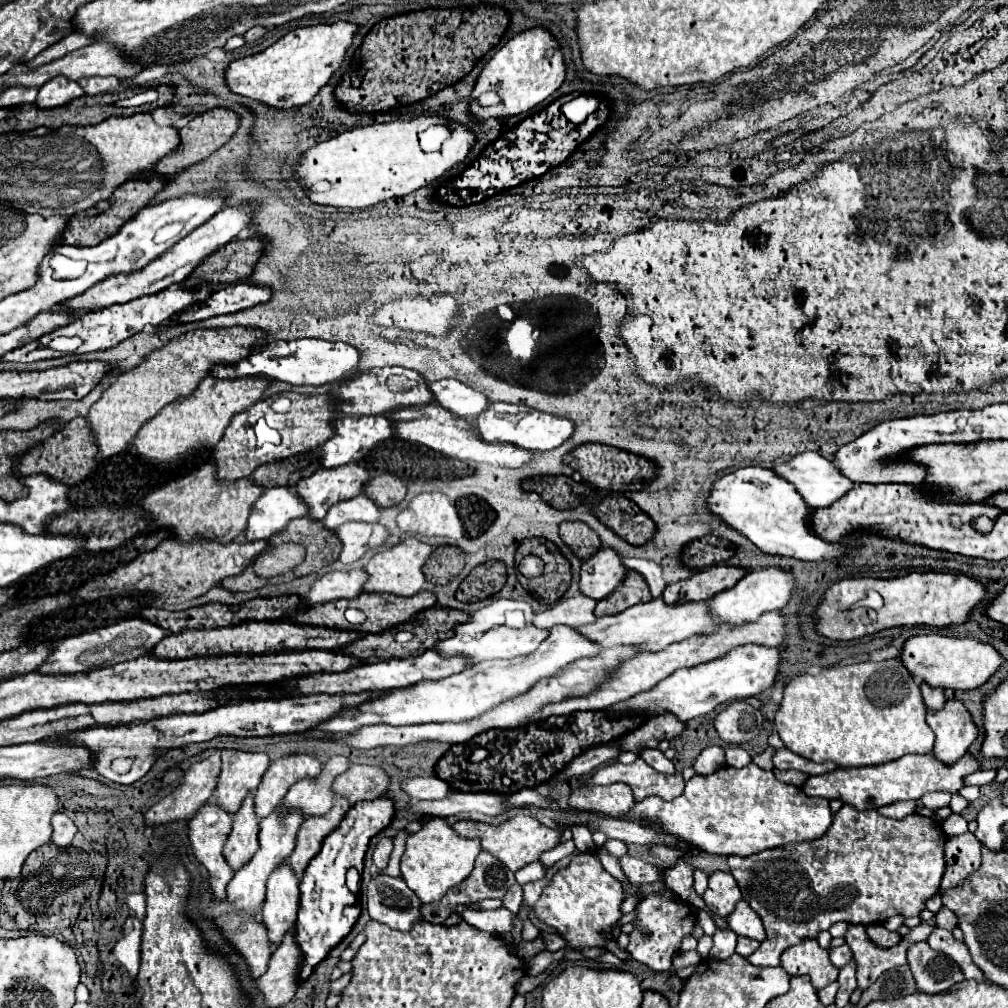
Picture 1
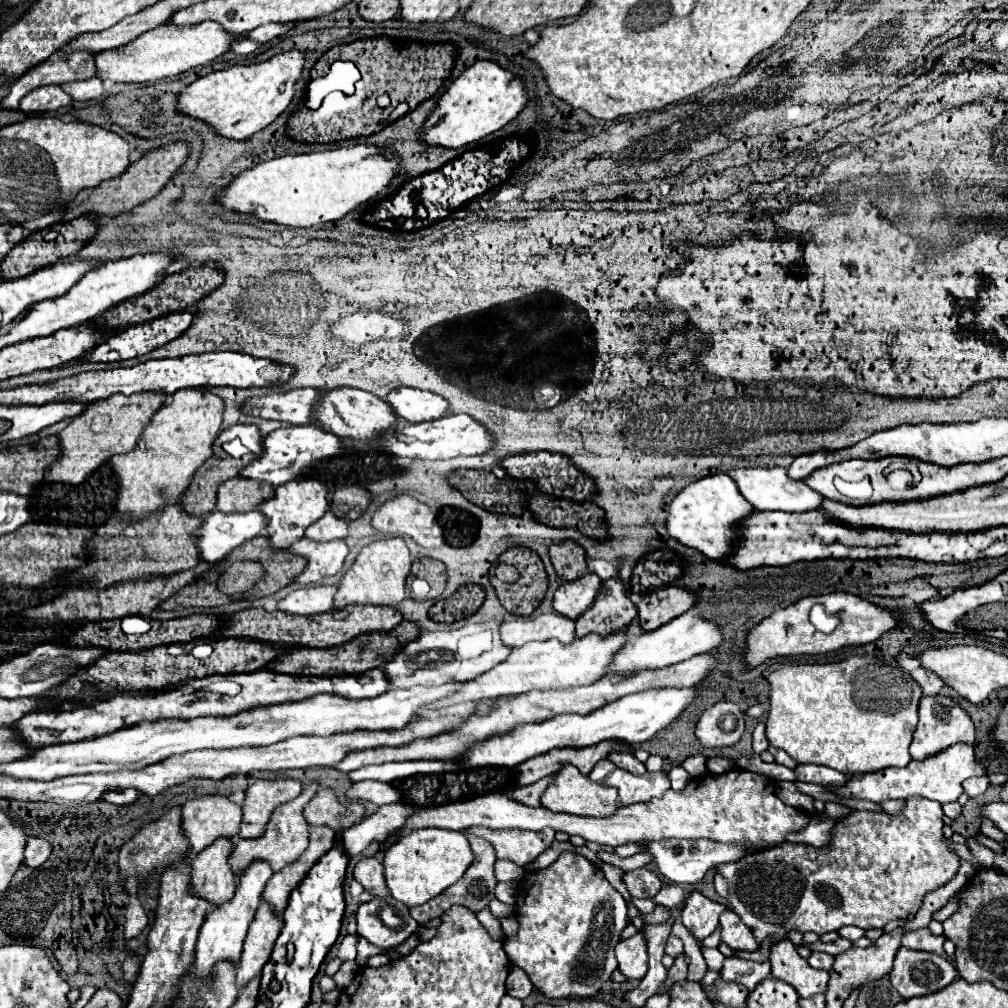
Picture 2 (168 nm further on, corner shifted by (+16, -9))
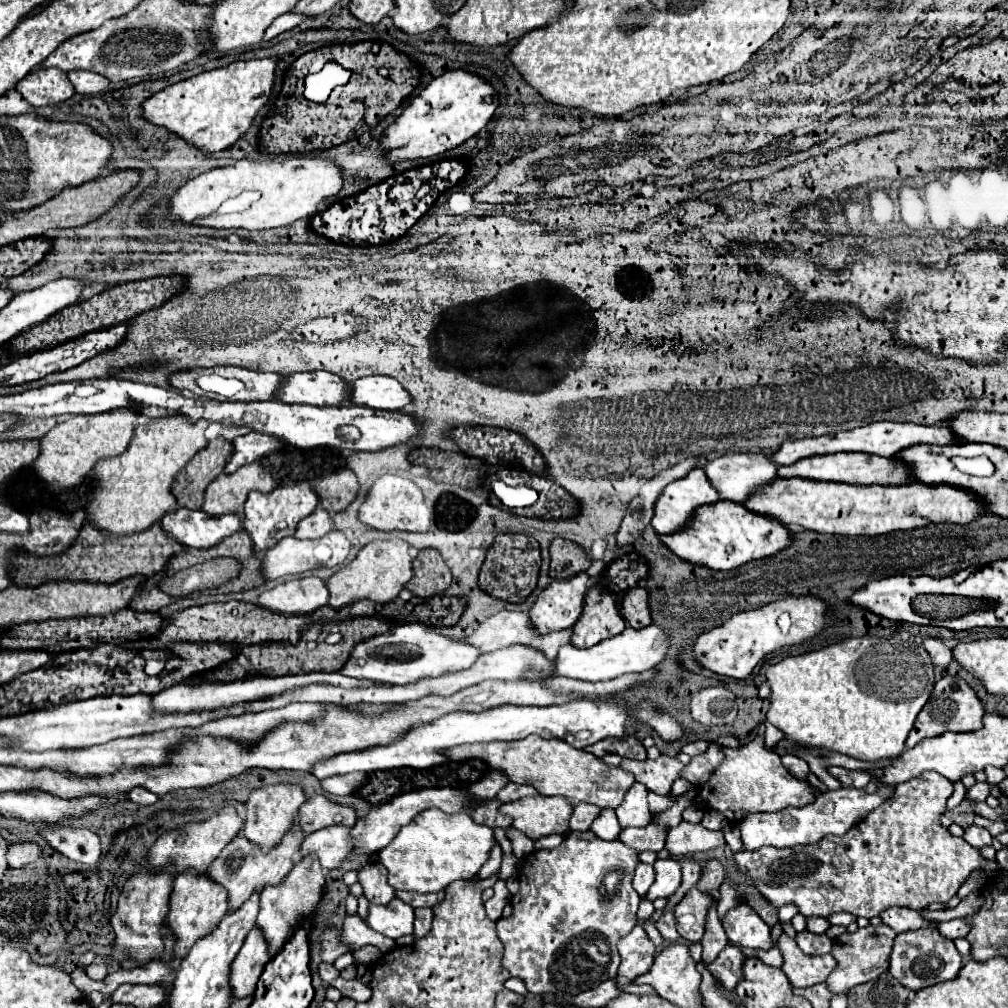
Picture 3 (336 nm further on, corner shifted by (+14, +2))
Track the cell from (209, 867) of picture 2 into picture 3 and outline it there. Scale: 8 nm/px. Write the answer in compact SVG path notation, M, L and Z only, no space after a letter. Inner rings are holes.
M178 874L174 880L174 892L170 896L170 912L166 920L170 922L172 932L178 938L178 944L174 946L174 958L184 958L190 950L190 946L206 936L218 920L228 912L228 892L222 884L214 882L206 874Z

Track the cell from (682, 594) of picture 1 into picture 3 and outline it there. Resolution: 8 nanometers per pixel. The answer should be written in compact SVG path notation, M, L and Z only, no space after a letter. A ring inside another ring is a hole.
M634 588L624 596L620 612L632 628L644 628L652 624L648 596L650 594L646 594L646 588Z

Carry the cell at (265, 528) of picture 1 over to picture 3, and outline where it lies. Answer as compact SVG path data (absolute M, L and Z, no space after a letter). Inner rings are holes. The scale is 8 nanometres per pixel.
M176 508L160 520L160 526L184 546L208 550L222 542L222 538L240 532L242 518L238 514L210 516L204 510Z

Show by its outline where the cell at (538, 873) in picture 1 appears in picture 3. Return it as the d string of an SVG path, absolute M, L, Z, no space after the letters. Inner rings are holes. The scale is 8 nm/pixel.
M636 782L634 788L626 792L624 802L616 808L616 816L622 828L628 826L646 826L652 822L652 814L648 810L648 800L646 800L648 790Z

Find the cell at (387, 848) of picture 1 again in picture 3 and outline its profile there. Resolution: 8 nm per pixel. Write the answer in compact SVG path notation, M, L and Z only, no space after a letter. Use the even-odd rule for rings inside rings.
M378 860L362 864L356 872L358 872L358 880L364 888L364 896L372 904L388 904L394 898L394 888L388 886L386 866L382 866Z

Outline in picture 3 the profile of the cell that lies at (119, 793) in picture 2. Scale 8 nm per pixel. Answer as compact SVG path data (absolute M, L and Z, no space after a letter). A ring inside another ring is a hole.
M142 786L132 788L132 790L128 792L128 798L130 798L132 802L136 802L136 804L142 804L142 806L154 804L154 802L158 800L158 796L156 796L156 794L152 794L150 790L146 790L146 788L142 788Z

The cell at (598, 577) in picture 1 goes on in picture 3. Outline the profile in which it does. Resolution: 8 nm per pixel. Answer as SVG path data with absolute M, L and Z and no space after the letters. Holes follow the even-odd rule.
M580 572L570 580L554 580L548 588L544 588L530 610L530 620L536 632L548 634L574 626L580 618L588 584L590 576Z

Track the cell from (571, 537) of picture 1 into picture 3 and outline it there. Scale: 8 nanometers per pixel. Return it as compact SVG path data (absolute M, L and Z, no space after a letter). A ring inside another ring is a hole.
M554 538L550 544L550 576L556 580L566 580L572 578L584 570L588 570L588 566L592 564L592 560L588 558L588 554L570 540L564 538Z

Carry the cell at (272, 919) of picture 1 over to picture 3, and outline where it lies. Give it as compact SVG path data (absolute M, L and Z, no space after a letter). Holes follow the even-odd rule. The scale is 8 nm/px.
M254 926L254 930L250 930L250 934L246 936L242 950L238 952L238 958L232 964L230 986L234 990L234 998L254 994L256 982L268 960L270 960L270 946L266 944L266 938L258 930L258 926Z

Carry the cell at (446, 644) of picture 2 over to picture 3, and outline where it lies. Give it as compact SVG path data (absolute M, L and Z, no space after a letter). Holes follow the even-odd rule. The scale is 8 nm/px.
M408 622L396 626L386 634L374 636L358 644L340 672L352 678L368 678L390 684L410 684L416 680L438 678L448 672L466 670L478 660L480 654L482 652L478 650L478 646L470 646L464 638L444 636L430 626L420 626L420 622Z

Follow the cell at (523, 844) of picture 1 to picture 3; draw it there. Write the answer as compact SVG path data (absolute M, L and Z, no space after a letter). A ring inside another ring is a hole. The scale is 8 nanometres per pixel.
M536 796L536 798L520 798L516 802L502 804L498 812L512 818L514 830L522 832L530 840L538 840L542 836L568 830L572 804L560 796L554 798Z

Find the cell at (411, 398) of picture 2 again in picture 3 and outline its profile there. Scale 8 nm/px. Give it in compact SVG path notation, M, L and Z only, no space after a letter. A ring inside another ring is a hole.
M368 376L352 384L352 402L374 410L402 410L412 402L412 396L392 376Z

